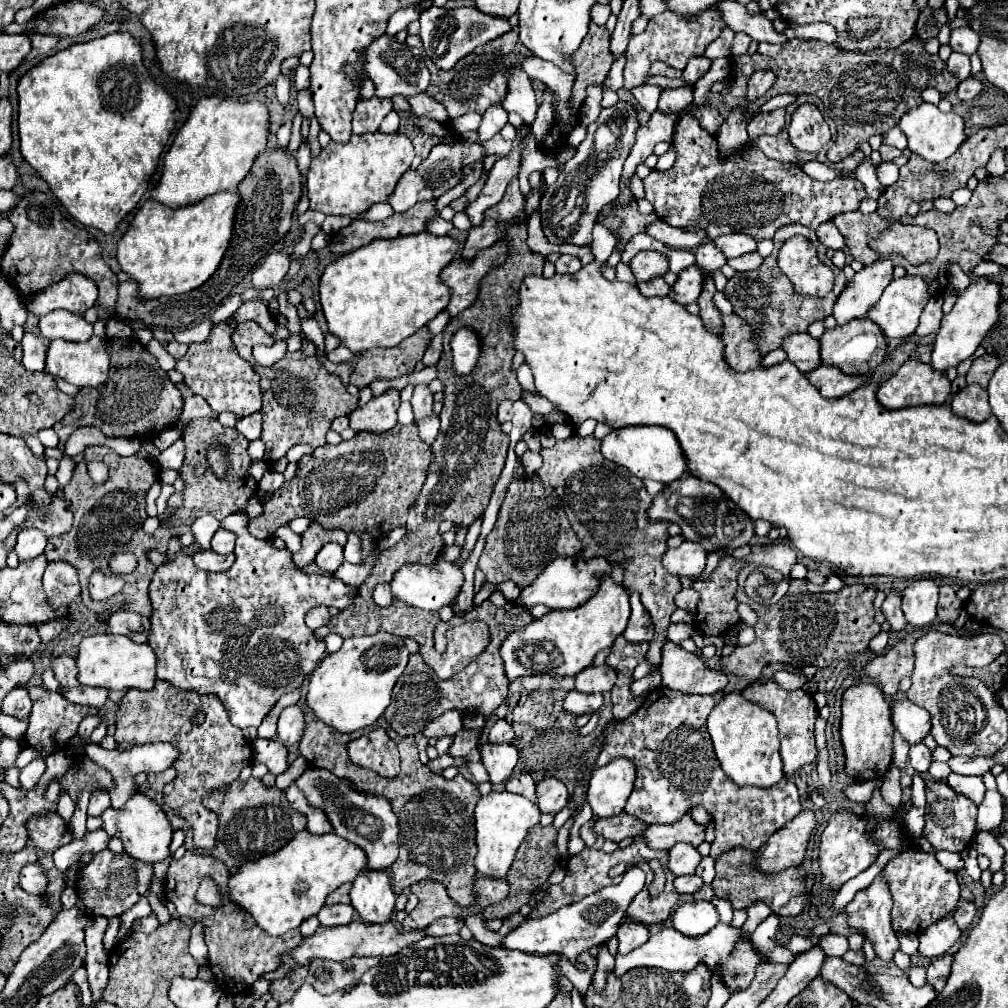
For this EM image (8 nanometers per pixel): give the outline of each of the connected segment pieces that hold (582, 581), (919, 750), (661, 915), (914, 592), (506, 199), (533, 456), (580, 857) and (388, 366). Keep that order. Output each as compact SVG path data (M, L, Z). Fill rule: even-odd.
M556 557L546 565L546 569L538 575L538 579L530 587L522 589L516 603L522 607L534 607L536 603L542 603L550 609L574 609L586 603L600 589L600 581L610 573L612 573L612 565L604 557L596 557L596 559Z
M924 743L910 747L910 765L916 773L926 773L930 763L932 763L932 751Z
M668 871L668 881L664 891L658 897L650 897L648 889L642 889L636 899L632 901L630 909L628 909L628 917L636 923L644 923L644 925L654 925L654 923L664 923L672 911L676 909L678 901L680 901L680 893L674 889L674 879L676 875L672 875Z
M932 579L914 581L910 587L904 589L902 595L902 609L906 621L914 629L932 625L936 619L936 603L938 603L938 585Z
M512 179L512 183L508 183L506 195L502 197L502 201L498 205L494 205L486 211L486 217L502 219L504 223L512 223L512 219L524 217L524 195L520 193L518 179Z
M527 450L521 457L524 469L529 477L535 475L536 471L542 466L543 460L539 453Z
M636 837L634 843L632 843L628 849L616 849L614 853L604 853L604 851L596 851L596 849L584 849L582 853L570 857L570 861L568 861L568 865L566 865L566 877L564 877L564 881L558 883L558 885L548 887L548 897L546 897L546 901L540 903L538 907L534 907L534 911L530 913L530 917L532 917L532 919L536 919L536 917L544 917L544 915L548 915L548 913L558 911L558 909L564 907L564 905L576 903L576 901L582 899L584 895L590 895L590 893L602 889L604 885L610 883L610 877L608 877L610 867L614 867L614 865L620 863L620 861L652 859L652 857L662 859L662 863L668 861L668 853L666 853L666 851L652 851L652 849L644 843L644 837Z
M422 327L410 339L404 339L400 345L392 349L370 349L366 351L350 375L350 383L358 389L370 385L376 379L392 379L400 377L414 369L414 365L422 359L424 351L432 341L432 333L428 327Z

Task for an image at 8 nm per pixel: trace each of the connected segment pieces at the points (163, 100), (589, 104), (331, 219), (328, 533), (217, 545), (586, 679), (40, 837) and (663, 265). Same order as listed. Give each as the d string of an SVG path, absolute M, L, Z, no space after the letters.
M110 33L94 41L76 43L32 67L18 83L18 97L20 151L24 159L40 173L76 221L84 227L112 233L146 193L160 153L176 125L176 101L150 79L140 43L130 33Z
M590 85L586 93L588 93L588 97L586 97L586 101L582 105L582 111L580 111L580 123L582 125L594 123L598 119L600 111L602 111L602 107L600 107L600 99L602 99L600 85Z
M327 216L321 224L321 230L326 234L336 233L340 230L340 222L342 229L352 223L352 221L349 217Z
M312 523L306 533L302 535L302 549L298 553L294 553L294 563L298 569L304 569L306 565L310 565L316 557L316 553L330 541L338 541L338 545L346 543L346 531L340 529L324 529L320 527L320 523Z
M218 529L212 537L212 549L216 553L232 553L234 543L236 543L236 535L232 535L232 531L228 529Z
M592 665L576 675L574 689L580 693L606 693L612 691L614 683L616 683L616 671L612 671L612 667Z
M56 813L46 817L32 817L28 821L28 833L30 841L44 851L54 851L72 841L72 833L68 831L66 821Z
M640 251L632 261L630 269L636 277L636 281L650 281L654 277L662 277L668 273L668 257L664 253L656 251Z

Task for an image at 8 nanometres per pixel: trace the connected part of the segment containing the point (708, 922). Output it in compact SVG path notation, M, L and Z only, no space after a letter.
M688 901L680 905L672 915L672 927L688 937L708 933L718 925L718 911L712 901Z

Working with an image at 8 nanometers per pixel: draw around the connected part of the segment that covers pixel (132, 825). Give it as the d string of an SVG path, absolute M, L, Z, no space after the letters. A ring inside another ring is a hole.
M134 793L122 809L106 809L102 815L104 831L108 835L116 835L124 843L124 851L144 863L158 863L170 857L170 841L172 841L172 827L166 819L166 813L160 809L160 805L152 799L148 799L142 793Z

